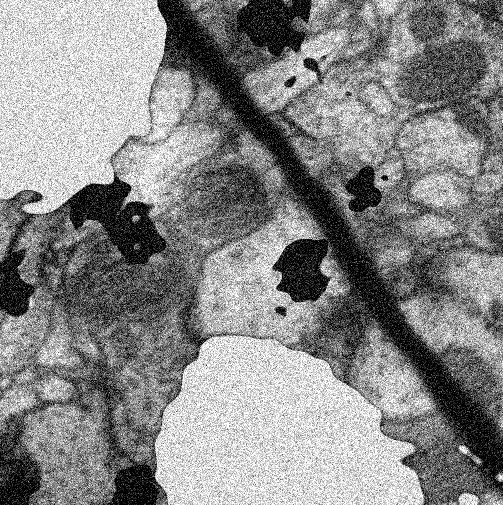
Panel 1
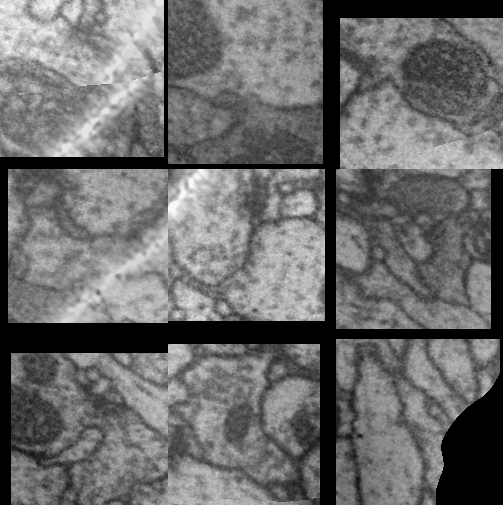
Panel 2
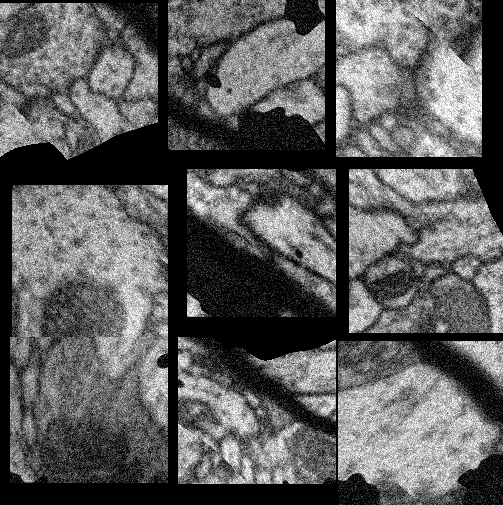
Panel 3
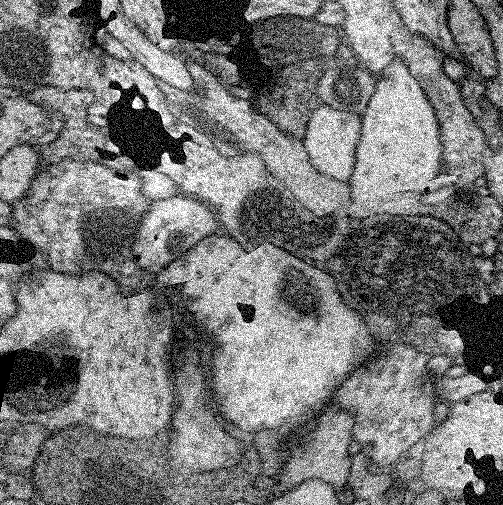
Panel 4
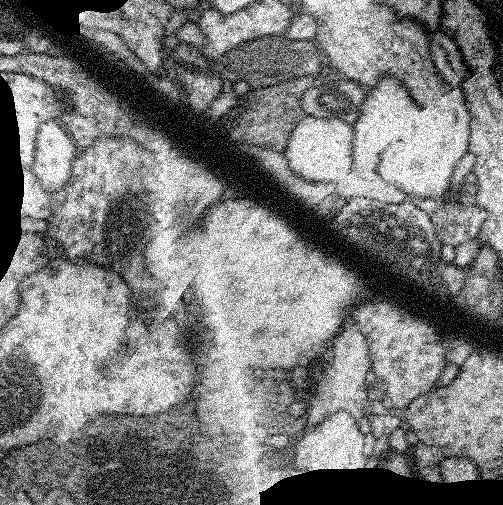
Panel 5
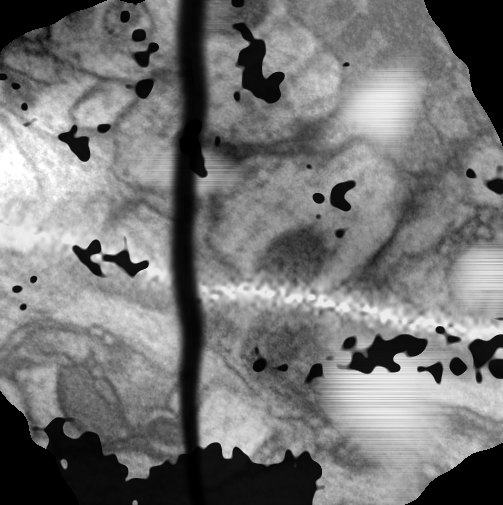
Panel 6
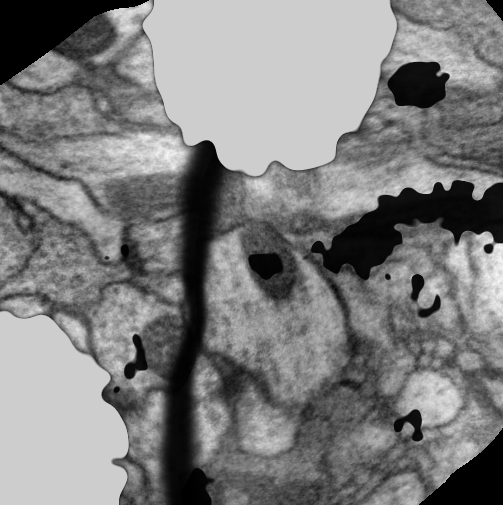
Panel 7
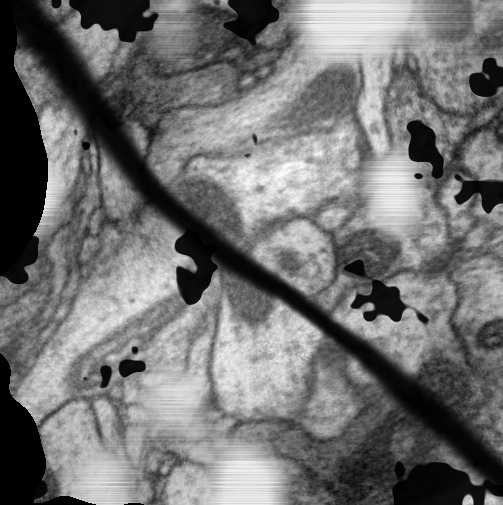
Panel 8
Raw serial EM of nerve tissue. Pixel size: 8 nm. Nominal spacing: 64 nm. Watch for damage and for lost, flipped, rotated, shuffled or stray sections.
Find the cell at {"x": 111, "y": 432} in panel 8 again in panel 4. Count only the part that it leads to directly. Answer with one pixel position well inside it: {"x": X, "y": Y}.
{"x": 455, "y": 390}

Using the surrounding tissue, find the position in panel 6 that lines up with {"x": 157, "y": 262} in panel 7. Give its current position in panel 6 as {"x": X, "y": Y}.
{"x": 148, "y": 216}

